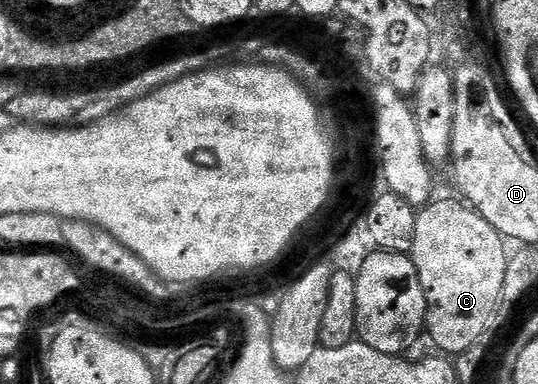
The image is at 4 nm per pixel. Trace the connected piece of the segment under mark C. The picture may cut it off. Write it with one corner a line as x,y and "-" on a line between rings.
439,199
419,208
410,257
414,261
414,269
418,269
418,281
422,281
428,306
427,338
432,338
433,345
440,350
437,352
455,357
470,349
470,345
474,345
474,341
478,341
482,333
488,330
488,322
495,315
496,306
501,303
510,251
504,248
504,236
498,234
494,225
490,225
490,221
483,219
467,202

